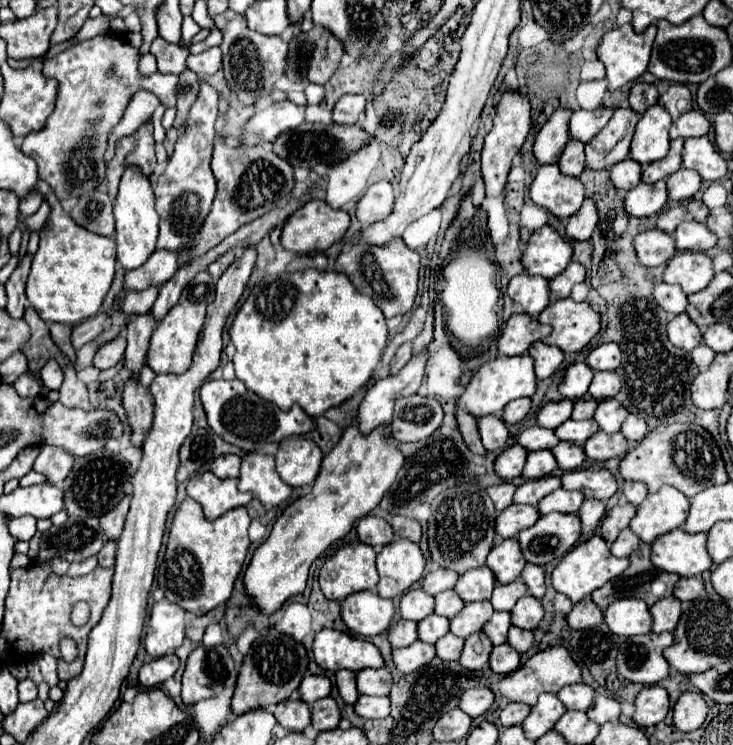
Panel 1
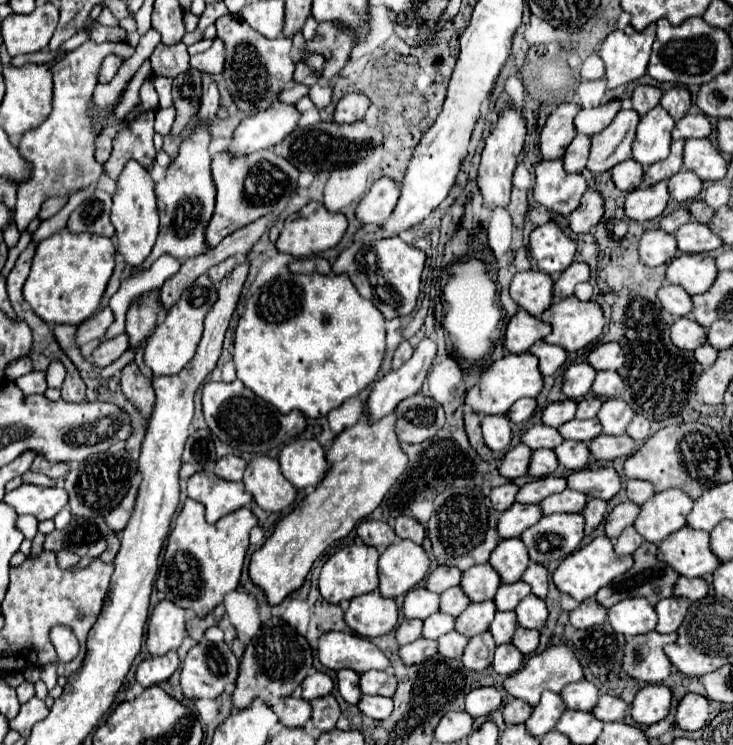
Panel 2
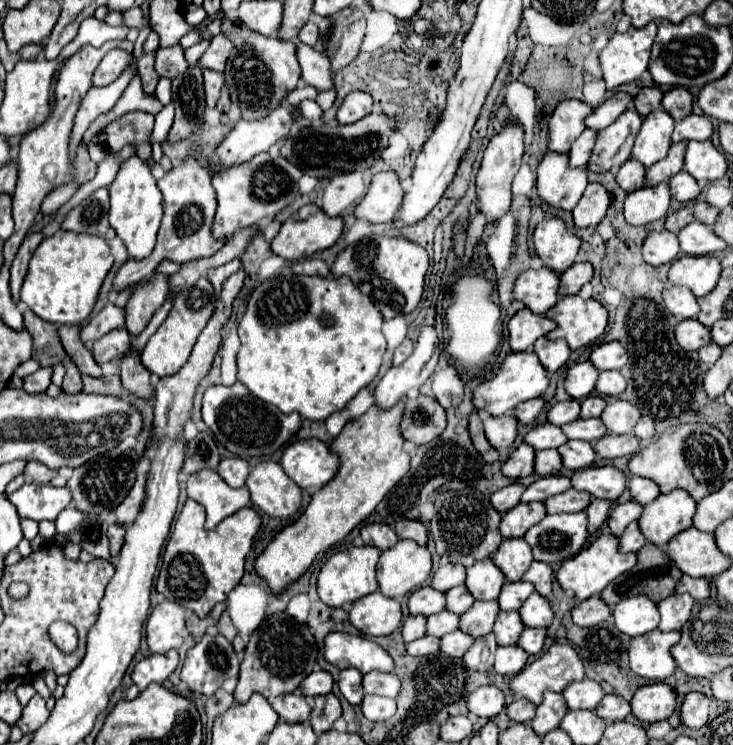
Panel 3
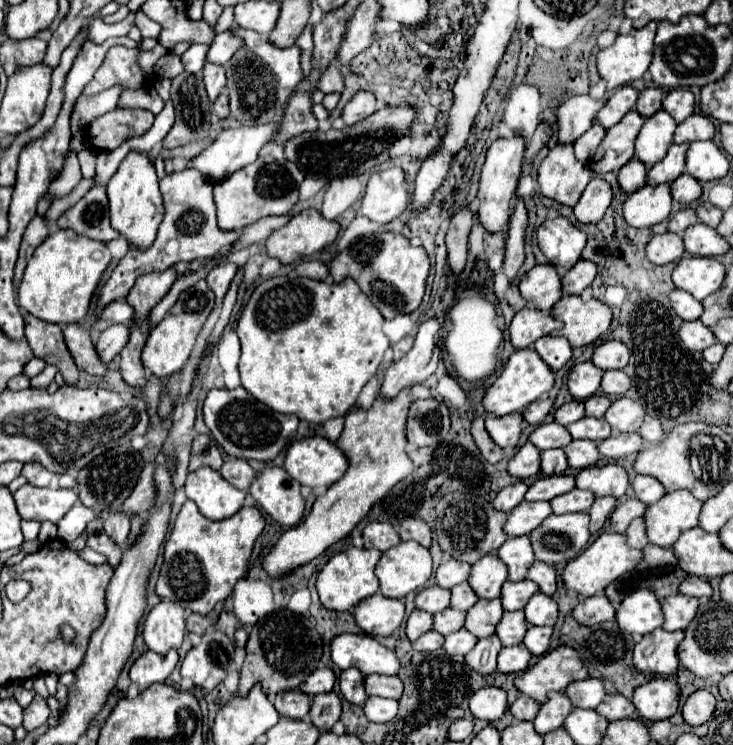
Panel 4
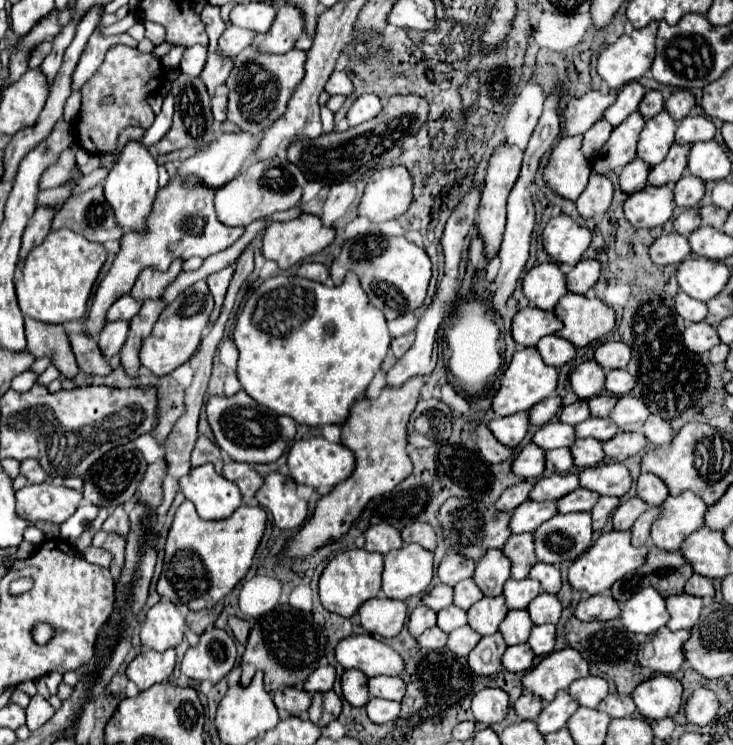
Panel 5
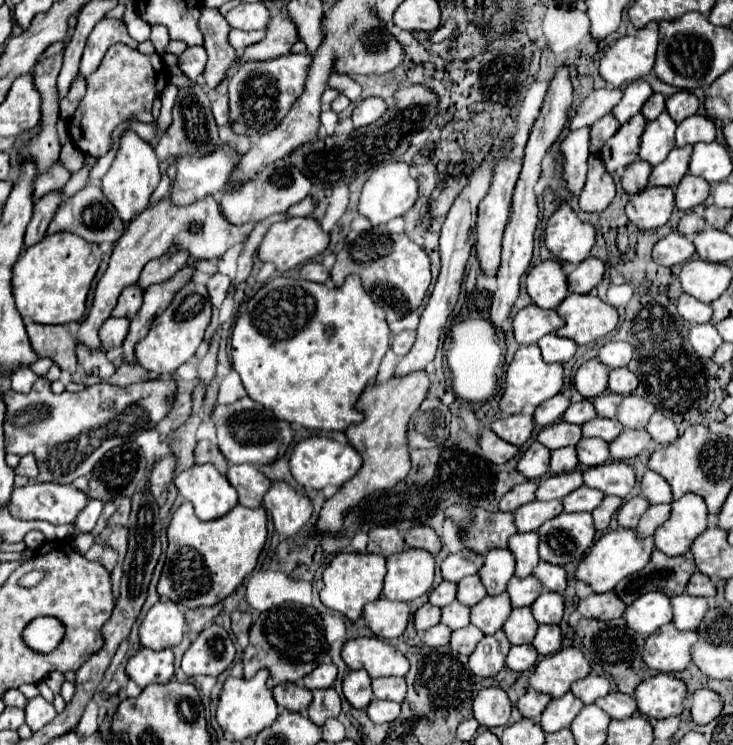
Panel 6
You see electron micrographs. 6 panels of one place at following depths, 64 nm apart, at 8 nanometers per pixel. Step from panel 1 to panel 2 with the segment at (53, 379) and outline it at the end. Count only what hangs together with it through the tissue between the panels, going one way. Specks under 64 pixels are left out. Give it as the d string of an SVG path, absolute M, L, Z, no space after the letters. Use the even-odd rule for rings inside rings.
M50 362L48 370L46 370L46 382L50 388L60 388L66 376L66 368L60 362Z

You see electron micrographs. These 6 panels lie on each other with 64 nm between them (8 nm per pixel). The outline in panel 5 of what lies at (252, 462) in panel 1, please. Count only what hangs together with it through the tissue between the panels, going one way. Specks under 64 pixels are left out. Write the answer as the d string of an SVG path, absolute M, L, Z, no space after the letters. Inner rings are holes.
M270 472L256 492L260 508L272 514L274 524L282 530L296 530L306 522L308 504L298 498L296 482L284 472Z

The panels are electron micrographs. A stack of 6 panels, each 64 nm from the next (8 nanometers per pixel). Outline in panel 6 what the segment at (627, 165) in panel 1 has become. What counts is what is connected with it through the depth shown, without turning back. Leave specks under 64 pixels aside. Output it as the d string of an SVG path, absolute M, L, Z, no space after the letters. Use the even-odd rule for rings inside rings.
M636 160L630 166L626 166L624 174L622 174L622 188L626 194L636 194L642 192L648 184L648 176L650 176L652 166L648 166L648 162L644 160Z

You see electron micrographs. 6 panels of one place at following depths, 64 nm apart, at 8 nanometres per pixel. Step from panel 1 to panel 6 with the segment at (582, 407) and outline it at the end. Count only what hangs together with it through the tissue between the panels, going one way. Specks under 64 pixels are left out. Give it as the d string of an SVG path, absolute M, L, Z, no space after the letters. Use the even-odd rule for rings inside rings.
M610 392L610 394L602 394L602 396L594 398L592 404L594 404L598 416L602 416L602 418L614 418L620 400L622 400L620 394L612 394L612 392Z

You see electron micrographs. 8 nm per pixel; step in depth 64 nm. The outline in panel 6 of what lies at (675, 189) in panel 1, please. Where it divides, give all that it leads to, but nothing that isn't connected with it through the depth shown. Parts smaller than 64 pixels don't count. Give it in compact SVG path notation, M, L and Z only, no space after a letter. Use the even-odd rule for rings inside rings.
M686 174L676 190L676 206L682 212L692 210L694 206L702 204L708 198L708 192L710 192L710 186L706 180L700 180L692 174Z

